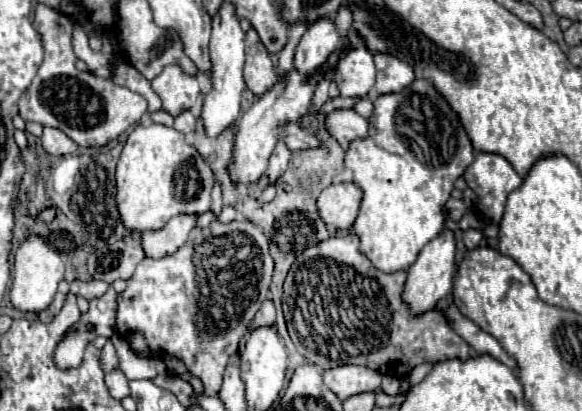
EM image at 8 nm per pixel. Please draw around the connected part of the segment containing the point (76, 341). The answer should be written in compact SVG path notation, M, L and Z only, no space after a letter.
M108 292L100 298L90 300L88 312L84 312L76 324L70 326L68 334L58 342L54 352L54 362L62 370L80 366L84 350L96 336L110 338L116 332L116 292Z

